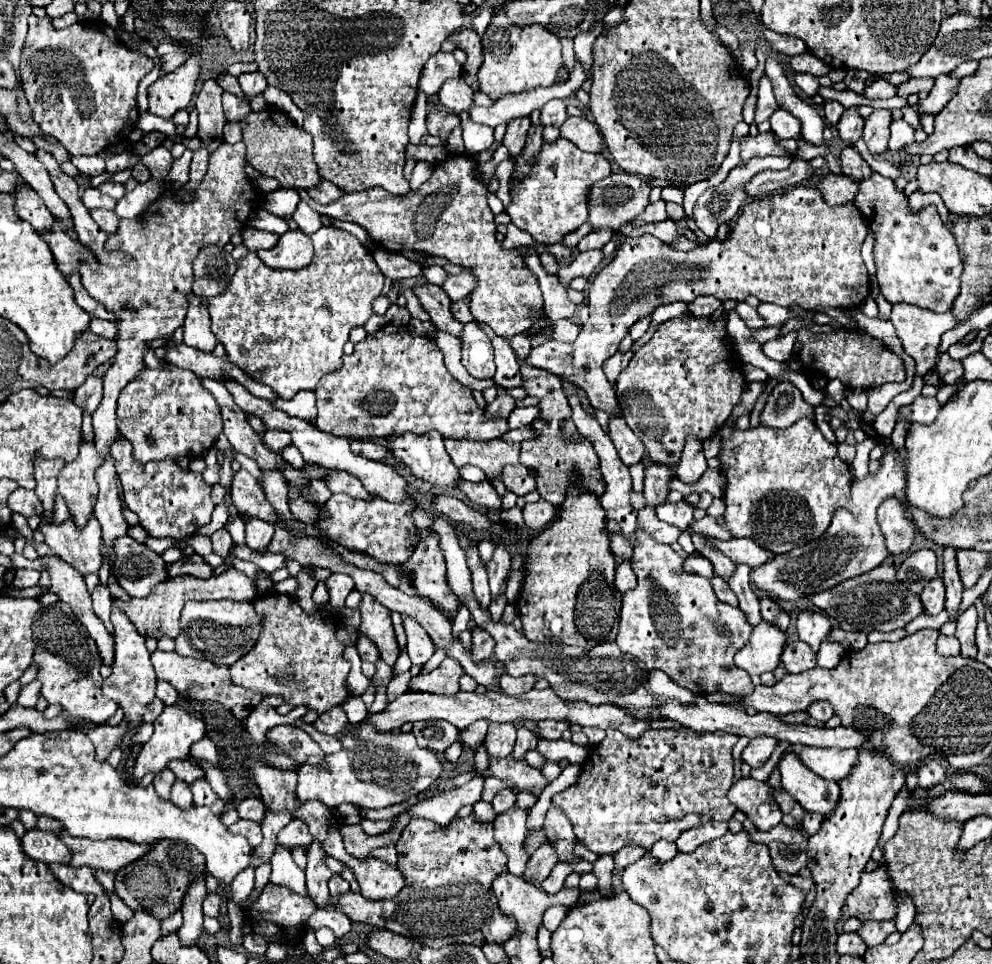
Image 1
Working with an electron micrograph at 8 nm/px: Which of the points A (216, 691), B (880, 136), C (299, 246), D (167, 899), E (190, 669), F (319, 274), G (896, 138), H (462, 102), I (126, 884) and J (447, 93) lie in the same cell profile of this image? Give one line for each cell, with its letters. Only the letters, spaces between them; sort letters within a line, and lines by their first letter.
A E
B
C
D I
F
G
H J

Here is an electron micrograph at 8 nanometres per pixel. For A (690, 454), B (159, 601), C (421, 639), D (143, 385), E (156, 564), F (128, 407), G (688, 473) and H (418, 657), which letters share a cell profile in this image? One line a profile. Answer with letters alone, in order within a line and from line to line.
A G
B
C H
D F
E

